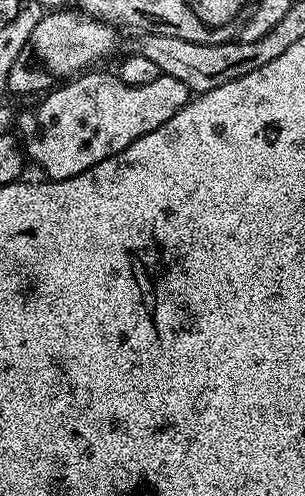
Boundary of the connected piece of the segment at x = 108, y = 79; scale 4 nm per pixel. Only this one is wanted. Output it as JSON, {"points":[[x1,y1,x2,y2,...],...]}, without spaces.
{"points":[[100,70,85,71,53,87,33,112,19,113,18,136,22,141,24,155,31,163,33,160,49,180,74,178,82,174,82,170,90,170,90,166,117,156,126,150,126,146,130,146,130,142,150,134,150,130,158,130,162,122,170,122,170,118,174,118,174,114,178,114,178,110,182,110,182,106,186,106,190,99,188,88,178,82,178,78,160,75,146,86,126,86,126,82,122,82,111,71,96,71]]}

